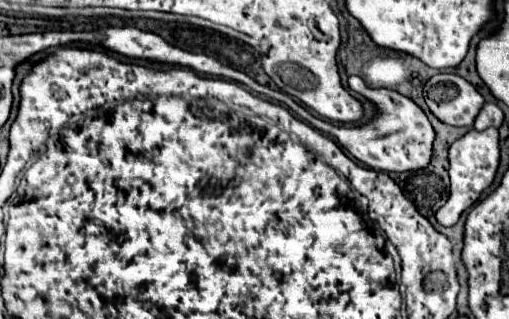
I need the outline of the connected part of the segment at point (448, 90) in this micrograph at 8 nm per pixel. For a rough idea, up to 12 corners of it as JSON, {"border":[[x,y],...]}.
{"border":[[460,75],[424,85],[434,117],[472,127],[484,97]]}

